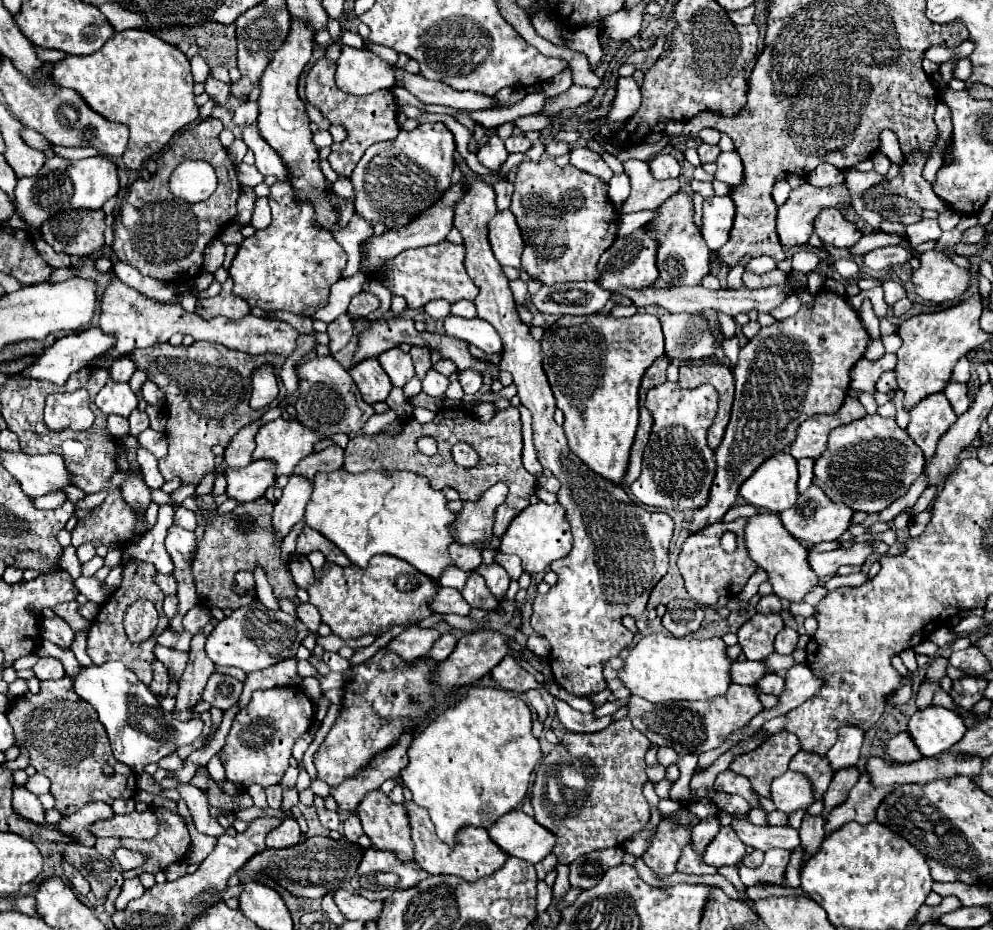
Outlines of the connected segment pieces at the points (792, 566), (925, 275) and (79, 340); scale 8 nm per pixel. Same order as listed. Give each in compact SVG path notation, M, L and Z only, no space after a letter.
M774 514L752 516L746 524L746 546L750 558L768 572L770 584L774 586L774 594L778 598L800 604L804 602L804 596L818 586L818 576L814 576L814 570L810 568L810 564L806 564L808 550L794 536L790 536L790 532L786 532L778 516Z
M928 250L920 258L920 268L910 276L914 290L920 298L940 304L958 298L970 284L968 270L956 266L948 256Z
M88 328L84 332L80 332L78 336L72 334L72 336L64 336L60 340L54 342L54 346L50 350L46 350L42 356L38 356L30 366L26 366L26 370L14 374L14 378L28 378L28 380L48 380L48 382L54 382L58 386L62 386L68 376L72 372L78 372L86 366L90 366L92 358L100 356L102 352L106 352L108 348L114 346L114 336L110 334L104 334L100 332L100 328Z

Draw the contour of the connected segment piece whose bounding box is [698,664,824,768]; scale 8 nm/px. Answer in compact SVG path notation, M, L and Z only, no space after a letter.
M796 664L794 668L790 668L788 674L786 674L786 688L784 688L784 692L778 696L780 702L778 702L772 710L760 712L754 720L750 720L750 724L748 724L742 732L730 736L730 740L726 740L720 748L708 750L708 752L700 754L698 766L700 766L700 768L712 766L714 760L716 760L720 754L724 754L726 750L730 750L736 742L740 742L740 740L752 736L754 732L758 732L766 720L776 718L776 716L780 716L780 714L788 714L790 710L798 708L804 700L812 698L812 696L818 692L818 688L822 688L820 684L824 684L824 680L822 680L822 676L818 676L812 668L802 666L802 664Z

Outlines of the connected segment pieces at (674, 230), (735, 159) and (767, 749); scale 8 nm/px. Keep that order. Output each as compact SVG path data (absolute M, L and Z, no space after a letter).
M684 192L674 194L666 200L656 216L644 226L650 236L658 236L658 272L666 284L674 286L696 286L710 270L710 250L702 240L700 228L694 224L694 204L692 198Z
M734 150L732 152L720 152L720 156L716 160L716 166L718 166L718 170L714 174L716 180L722 180L730 186L742 182L742 174L740 174L742 162L740 162L740 156Z
M780 732L766 740L760 748L736 756L730 762L730 770L734 774L746 776L760 796L770 798L772 780L788 770L788 764L798 750L800 750L798 736L790 732Z

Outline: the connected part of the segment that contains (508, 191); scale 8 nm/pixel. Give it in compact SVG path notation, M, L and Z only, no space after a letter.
M502 180L500 184L496 184L494 186L494 190L496 190L496 206L498 206L498 210L502 212L502 210L508 210L510 208L510 196L512 196L512 184L508 182L508 180Z

